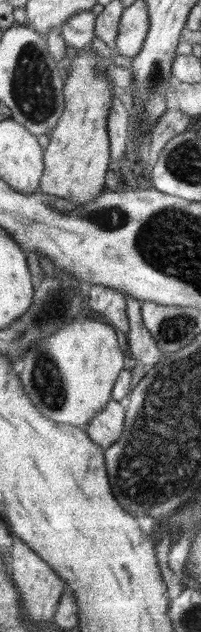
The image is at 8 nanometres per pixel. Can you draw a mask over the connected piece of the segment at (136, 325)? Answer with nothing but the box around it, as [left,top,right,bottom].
[125,296,163,368]

